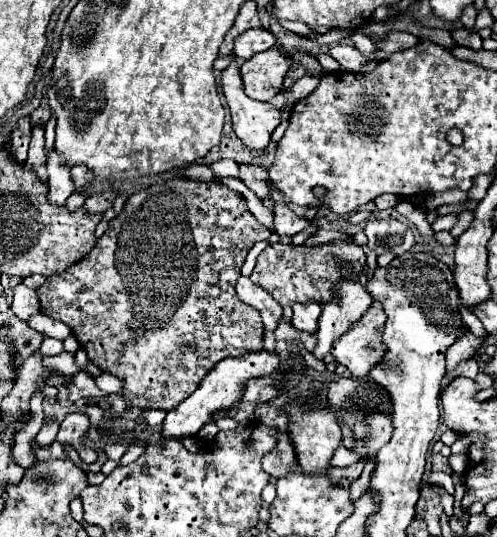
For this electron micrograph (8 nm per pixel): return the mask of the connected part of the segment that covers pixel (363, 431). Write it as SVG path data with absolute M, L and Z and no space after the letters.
M384 413L360 419L354 423L354 439L356 439L354 451L358 451L362 457L374 455L382 445L386 445L386 441L390 441L390 433L392 423L390 417Z

